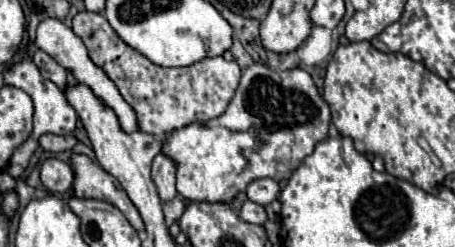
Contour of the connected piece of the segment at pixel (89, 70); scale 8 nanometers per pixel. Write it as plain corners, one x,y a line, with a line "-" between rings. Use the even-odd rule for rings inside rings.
42,19
40,25
36,27
34,45
36,45
38,49
42,49
44,53
48,53
58,65
70,69
70,71
74,73
74,77
76,77
80,83
88,85
88,87
116,113
116,117
118,117
118,121
120,121
120,127
122,127
126,133
132,133
132,131
138,129
138,125
136,125
136,115
134,115
132,107
122,99
122,95
118,93
116,85
106,77
106,73
104,73
102,69
98,69
98,67
90,61
88,51
86,51
86,47
84,47
82,39
76,37
74,31
72,31
70,27
66,27
66,25
64,25
62,21
58,21
58,19

